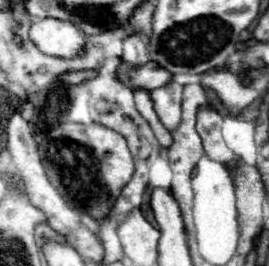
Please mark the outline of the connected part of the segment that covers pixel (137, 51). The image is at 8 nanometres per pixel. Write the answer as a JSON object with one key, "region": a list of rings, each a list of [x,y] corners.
{"region":[[[132,36],[132,38],[124,40],[124,54],[122,54],[122,58],[132,68],[138,68],[138,66],[144,66],[146,62],[150,62],[150,52],[148,52],[146,40],[140,38],[140,36]]]}

